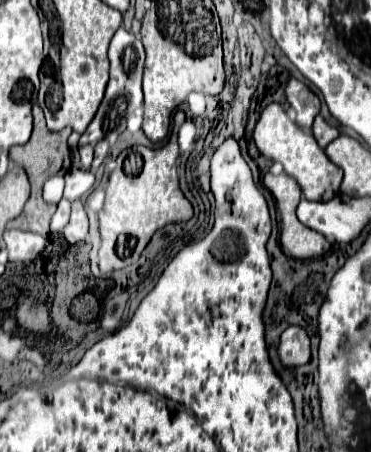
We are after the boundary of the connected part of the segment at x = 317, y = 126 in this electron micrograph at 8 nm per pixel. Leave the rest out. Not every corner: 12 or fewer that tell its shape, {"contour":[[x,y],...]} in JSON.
{"contour":[[321,115],[315,117],[313,135],[325,147],[339,135]]}

